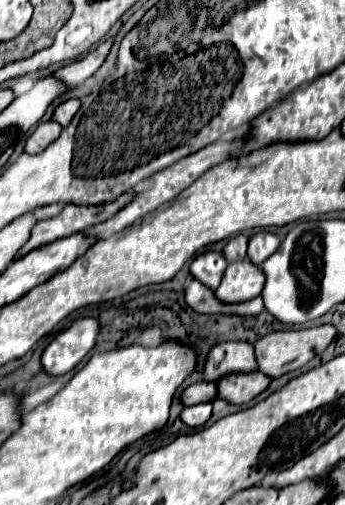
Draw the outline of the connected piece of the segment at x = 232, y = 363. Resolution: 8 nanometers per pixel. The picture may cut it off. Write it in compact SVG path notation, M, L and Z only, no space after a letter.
M245 341L235 343L219 343L207 353L203 379L217 381L227 373L237 371L257 371L257 361L253 355L253 345Z

